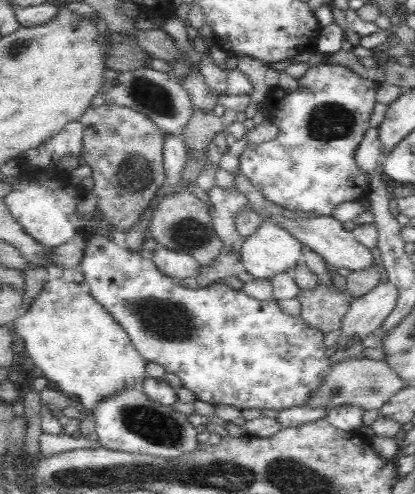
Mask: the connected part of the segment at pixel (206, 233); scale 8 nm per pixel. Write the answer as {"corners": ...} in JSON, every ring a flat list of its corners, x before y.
{"corners":[[189,189,173,192,164,197,157,206,150,223,150,231,161,247,180,252,199,261,203,267,214,265,223,250,223,241,214,229,208,207]]}

